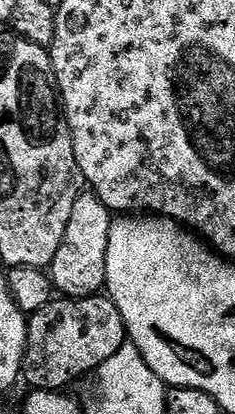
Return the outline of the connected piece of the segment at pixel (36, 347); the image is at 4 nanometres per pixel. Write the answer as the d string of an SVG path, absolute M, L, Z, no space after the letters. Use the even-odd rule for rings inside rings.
M95 295L89 299L55 299L40 311L29 314L26 322L26 354L22 360L24 381L30 384L31 390L65 390L70 387L66 385L72 384L73 381L86 376L89 378L127 343L124 315L120 315L120 307L116 307L116 303L111 301L109 296Z

